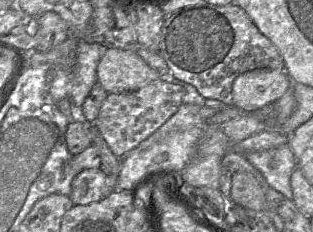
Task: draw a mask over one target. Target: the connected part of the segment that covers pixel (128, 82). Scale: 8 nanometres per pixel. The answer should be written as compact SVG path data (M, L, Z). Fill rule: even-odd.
M109 48L97 65L97 80L108 94L133 91L158 79L159 73L131 49Z

